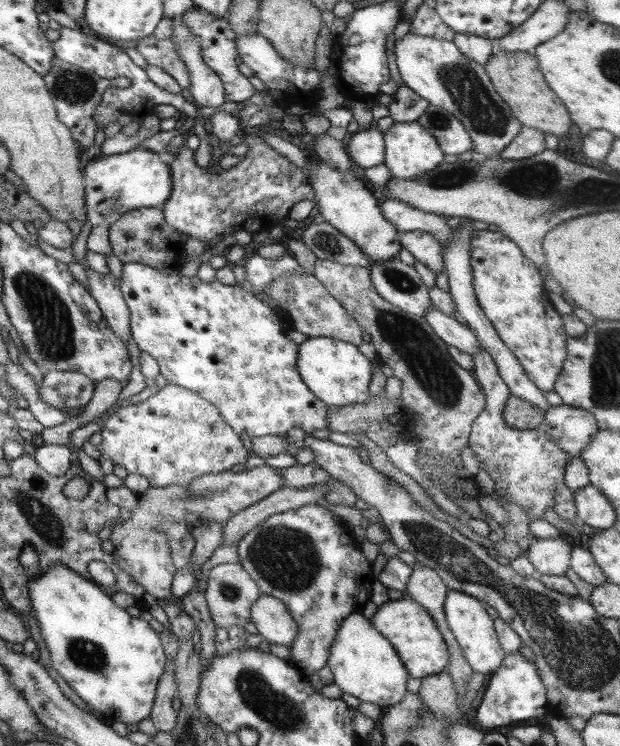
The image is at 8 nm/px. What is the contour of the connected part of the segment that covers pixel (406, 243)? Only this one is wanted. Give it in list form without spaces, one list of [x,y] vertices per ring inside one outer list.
[[[413,230],[400,234],[401,243],[415,260],[419,260],[437,275],[445,268],[443,247],[431,234],[423,230]]]

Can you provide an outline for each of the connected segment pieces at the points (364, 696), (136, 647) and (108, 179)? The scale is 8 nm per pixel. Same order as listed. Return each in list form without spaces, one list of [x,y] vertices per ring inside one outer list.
[[[361,612],[349,614],[343,620],[330,649],[327,665],[332,669],[334,683],[343,693],[361,702],[376,704],[382,710],[400,703],[408,692],[410,676],[404,663],[395,653],[392,643]]]
[[[54,565],[30,578],[29,597],[50,654],[52,668],[84,703],[113,722],[136,724],[151,715],[157,684],[168,660],[163,647],[163,634],[152,629],[146,617],[131,617],[126,609],[114,603],[105,589],[92,580],[82,578],[66,565]]]
[[[136,148],[131,151],[114,154],[110,156],[95,157],[95,160],[89,161],[86,170],[83,172],[85,183],[85,204],[86,217],[92,226],[91,234],[87,239],[87,250],[99,252],[105,256],[112,253],[109,241],[109,228],[113,222],[116,222],[124,214],[139,210],[142,208],[161,209],[164,203],[170,198],[173,189],[173,180],[168,163],[160,159],[160,155],[149,149]]]

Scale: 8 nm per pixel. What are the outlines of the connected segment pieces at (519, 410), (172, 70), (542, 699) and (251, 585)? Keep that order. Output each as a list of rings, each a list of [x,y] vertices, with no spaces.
[[[510,395],[504,406],[504,421],[514,430],[542,428],[545,413],[522,398]]]
[[[150,35],[138,40],[135,48],[144,56],[148,65],[162,68],[178,82],[181,93],[188,95],[191,87],[188,70],[186,70],[184,62],[180,60],[181,56],[177,53],[177,46],[170,37],[158,39],[154,35]]]
[[[518,650],[506,654],[502,666],[492,674],[484,698],[476,710],[476,720],[480,726],[492,730],[538,718],[548,710],[546,687],[537,672],[537,666]]]
[[[239,563],[220,564],[212,568],[204,593],[213,623],[227,631],[231,626],[244,627],[251,621],[251,606],[263,592]]]

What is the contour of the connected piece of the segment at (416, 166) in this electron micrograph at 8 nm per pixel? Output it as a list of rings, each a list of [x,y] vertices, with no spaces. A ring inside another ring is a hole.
[[[418,121],[394,122],[390,129],[384,132],[385,161],[383,162],[393,178],[417,178],[434,170],[443,163],[444,152],[438,141]]]

